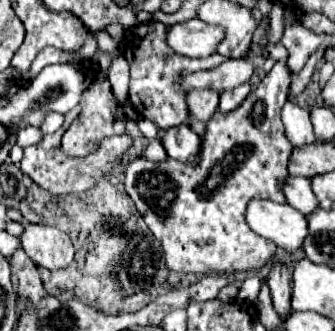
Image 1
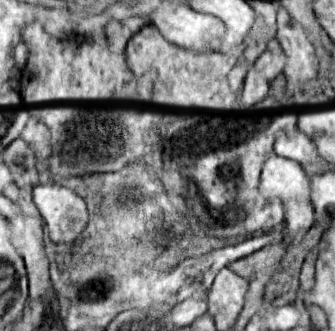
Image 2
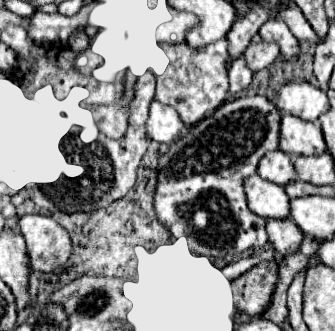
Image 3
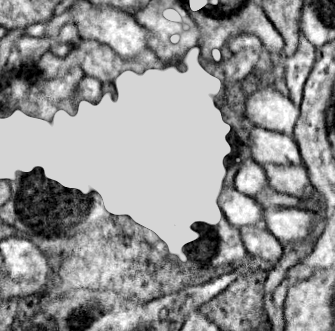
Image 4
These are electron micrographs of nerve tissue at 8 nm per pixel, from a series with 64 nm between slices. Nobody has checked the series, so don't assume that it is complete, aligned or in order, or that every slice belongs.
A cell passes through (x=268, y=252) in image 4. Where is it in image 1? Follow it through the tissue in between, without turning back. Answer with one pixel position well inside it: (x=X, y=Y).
(x=278, y=279)

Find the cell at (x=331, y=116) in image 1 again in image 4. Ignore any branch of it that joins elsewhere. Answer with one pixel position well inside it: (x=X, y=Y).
(x=268, y=108)

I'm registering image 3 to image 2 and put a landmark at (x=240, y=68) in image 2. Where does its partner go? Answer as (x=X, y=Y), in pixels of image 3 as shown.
(x=224, y=64)

